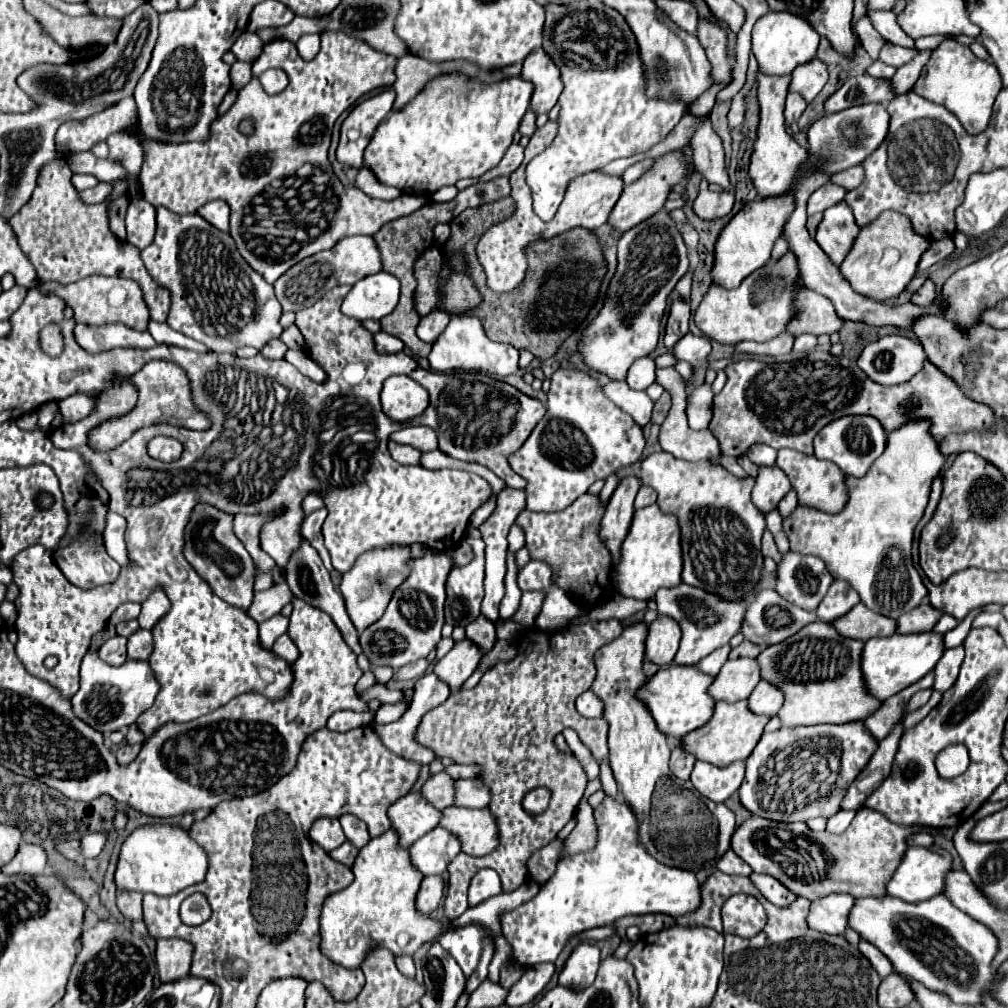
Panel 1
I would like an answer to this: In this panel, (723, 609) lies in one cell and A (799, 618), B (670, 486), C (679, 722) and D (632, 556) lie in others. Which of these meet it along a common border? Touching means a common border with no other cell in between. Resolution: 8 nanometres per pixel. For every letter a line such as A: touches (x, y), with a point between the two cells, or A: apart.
A: touches (746, 609)
B: touches (717, 593)
C: touches (685, 665)
D: touches (666, 587)

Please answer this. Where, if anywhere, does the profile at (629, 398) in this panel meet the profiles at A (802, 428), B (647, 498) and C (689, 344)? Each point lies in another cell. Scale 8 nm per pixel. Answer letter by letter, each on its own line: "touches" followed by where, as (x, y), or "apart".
A: apart
B: apart
C: apart

